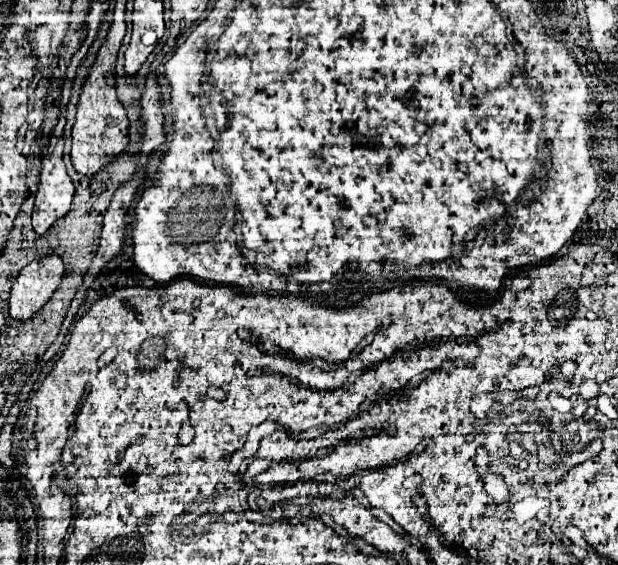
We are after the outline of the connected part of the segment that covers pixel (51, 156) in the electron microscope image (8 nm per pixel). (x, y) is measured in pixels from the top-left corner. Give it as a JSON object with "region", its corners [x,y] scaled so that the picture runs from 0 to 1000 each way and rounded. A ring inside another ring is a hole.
{"region":[[[81,246],[81,257],[68,271],[65,327],[52,377],[52,402],[58,416],[71,416],[97,384],[113,373],[117,363],[120,327],[107,306],[100,264],[100,246]]]}

